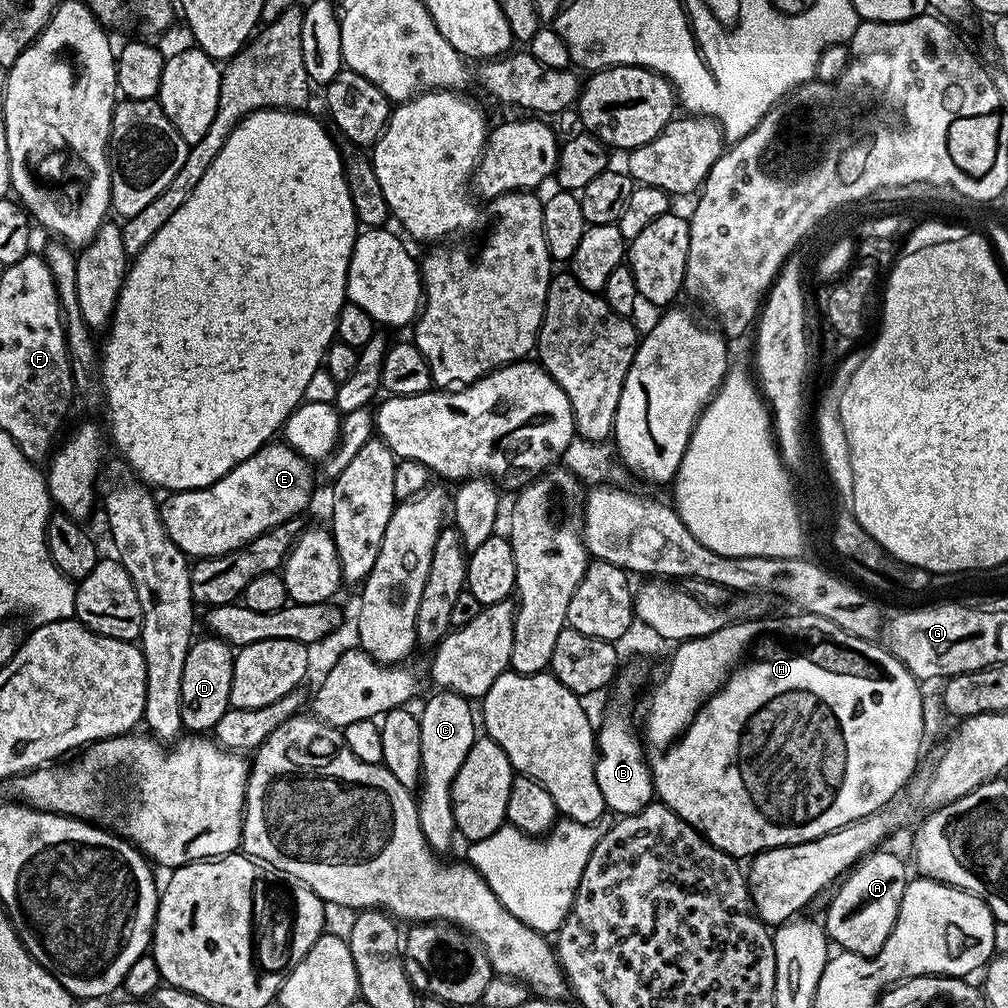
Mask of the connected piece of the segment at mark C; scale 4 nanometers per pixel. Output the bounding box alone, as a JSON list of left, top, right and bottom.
[418,690,478,854]

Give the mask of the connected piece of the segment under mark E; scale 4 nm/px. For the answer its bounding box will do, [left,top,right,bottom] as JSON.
[160,442,312,558]

